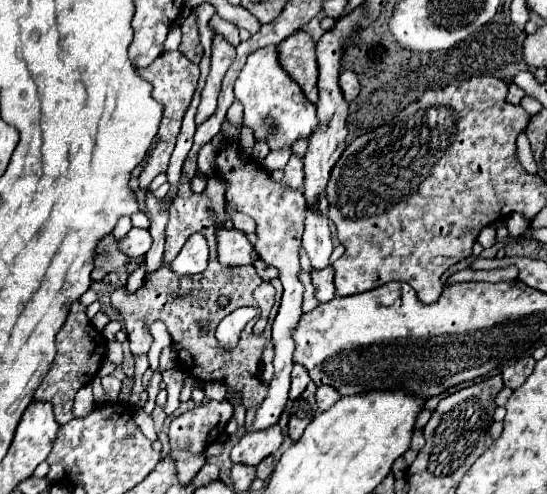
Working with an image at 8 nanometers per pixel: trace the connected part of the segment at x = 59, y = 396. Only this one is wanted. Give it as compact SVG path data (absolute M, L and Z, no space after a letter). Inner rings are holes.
M74 302L70 306L70 312L68 312L64 326L56 334L58 354L52 362L52 368L48 370L46 378L42 380L38 390L34 392L36 400L48 400L48 402L54 404L54 414L56 414L58 424L66 424L74 418L74 412L72 412L74 396L82 386L86 386L90 382L90 376L96 376L100 362L102 362L102 356L106 352L104 346L106 346L106 340L104 340L102 334L96 332L92 322L88 320L86 306L82 306L80 302Z

